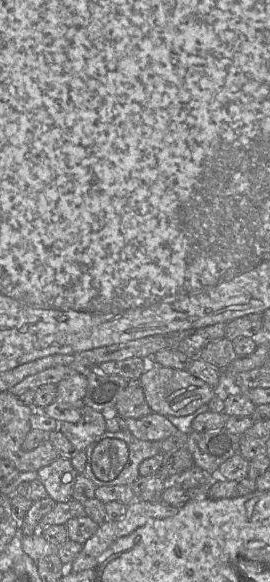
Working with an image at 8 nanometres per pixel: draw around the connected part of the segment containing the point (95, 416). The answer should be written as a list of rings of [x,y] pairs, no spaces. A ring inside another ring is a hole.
[[[85,405],[81,410],[81,414],[82,417],[77,423],[59,423],[59,430],[71,442],[75,451],[85,451],[97,437],[107,431],[107,414]]]

